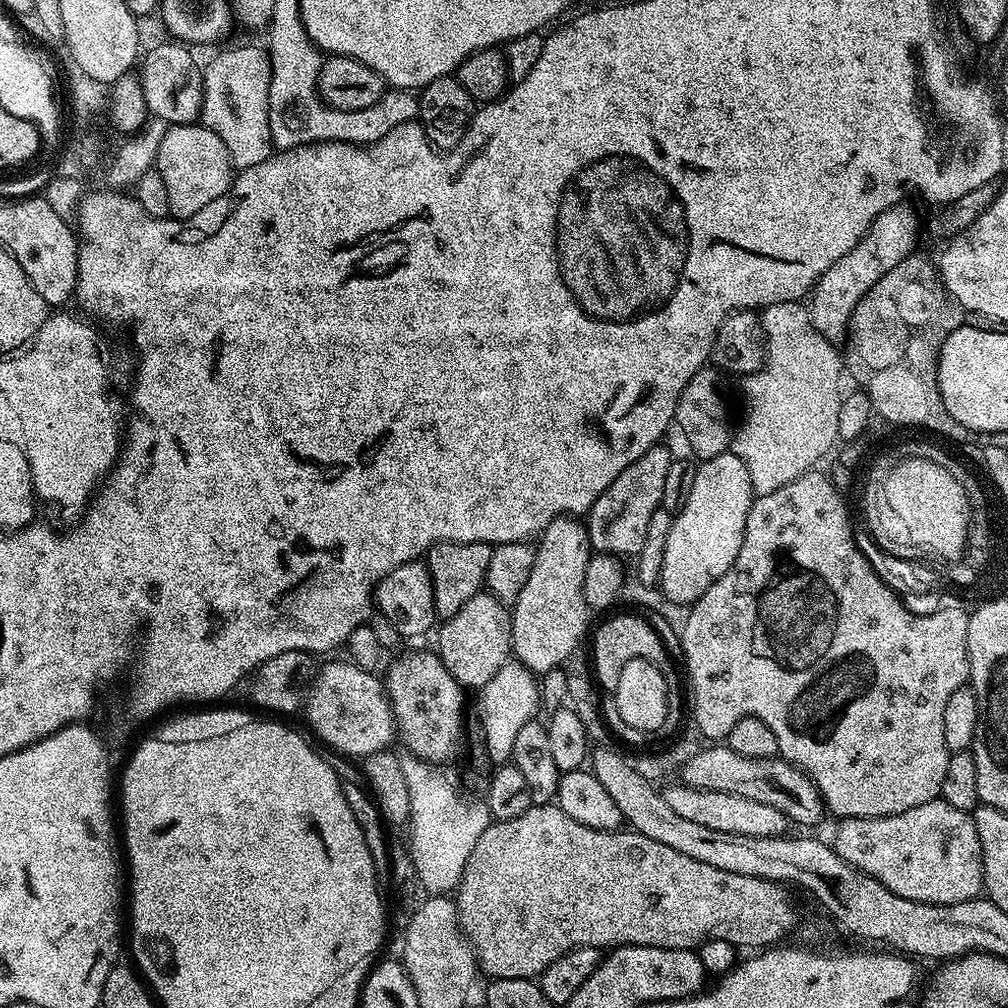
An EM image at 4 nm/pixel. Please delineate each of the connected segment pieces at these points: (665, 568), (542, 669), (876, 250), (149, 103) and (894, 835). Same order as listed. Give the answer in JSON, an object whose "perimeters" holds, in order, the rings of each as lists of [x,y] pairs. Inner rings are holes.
{"perimeters":[[[[730,450],[718,454],[714,458],[703,461],[697,467],[694,474],[694,486],[690,489],[690,498],[686,498],[686,506],[681,512],[675,513],[672,517],[672,525],[670,526],[670,534],[666,538],[666,550],[662,554],[662,570],[660,571],[659,591],[664,591],[664,596],[672,604],[684,604],[683,606],[691,606],[696,603],[698,598],[702,598],[702,594],[706,594],[706,590],[710,590],[710,586],[714,586],[714,582],[718,582],[718,578],[722,578],[722,574],[726,574],[726,570],[730,570],[730,566],[734,566],[734,558],[738,558],[738,550],[742,550],[742,538],[746,530],[746,518],[748,511],[752,505],[754,493],[750,486],[750,474],[746,471],[746,466],[742,463],[742,458],[738,458]]],[[[575,516],[551,520],[540,533],[535,549],[530,579],[510,608],[512,656],[529,672],[543,674],[559,669],[571,651],[581,647],[580,639],[588,628],[590,617],[586,598],[582,598],[582,578],[586,578],[586,566],[594,549],[588,540],[587,527]]],[[[901,202],[883,212],[870,230],[866,230],[854,250],[850,250],[850,254],[842,254],[842,258],[838,258],[838,262],[834,262],[834,266],[830,266],[830,270],[816,281],[810,293],[810,311],[814,326],[827,340],[840,342],[840,339],[845,339],[848,323],[859,300],[888,270],[914,252],[917,247],[916,212],[908,206]]],[[[180,42],[156,44],[143,53],[139,61],[138,79],[147,111],[165,125],[191,124],[200,115],[203,102],[203,78],[201,65],[191,56],[189,49]],[[148,52],[148,53],[147,53]],[[144,60],[144,61],[143,61]]],[[[937,798],[922,806],[914,806],[914,810],[893,816],[841,819],[839,824],[840,829],[836,832],[836,840],[834,839],[837,854],[858,871],[870,874],[870,878],[882,882],[886,890],[902,894],[902,898],[931,904],[953,904],[975,900],[984,892],[982,846],[978,842],[976,821],[969,813],[954,810],[954,806],[950,806],[945,800]]]]}

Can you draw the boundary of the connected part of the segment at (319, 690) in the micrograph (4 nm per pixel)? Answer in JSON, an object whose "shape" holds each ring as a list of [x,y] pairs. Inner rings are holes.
{"shape":[[[332,660],[321,667],[306,693],[306,712],[308,708],[308,724],[329,744],[333,753],[345,758],[363,758],[370,754],[387,752],[398,740],[396,719],[392,714],[385,685],[376,672],[367,672],[357,664],[344,660]]]}

